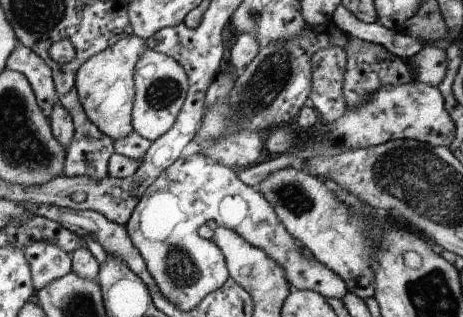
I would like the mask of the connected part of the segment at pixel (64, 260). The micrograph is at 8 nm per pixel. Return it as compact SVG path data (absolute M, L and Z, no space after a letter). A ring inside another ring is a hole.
M33 242L24 249L24 253L30 264L35 291L71 272L72 257L58 245Z

